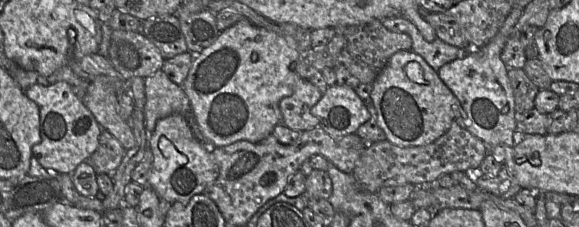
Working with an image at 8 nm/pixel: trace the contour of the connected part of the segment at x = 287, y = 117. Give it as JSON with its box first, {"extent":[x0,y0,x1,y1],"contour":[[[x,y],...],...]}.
{"extent":[279,78,322,132],"contour":[[[299,78],[295,83],[293,94],[284,97],[279,103],[281,123],[298,132],[320,127],[320,121],[312,114],[311,109],[322,95],[314,84]]]}

